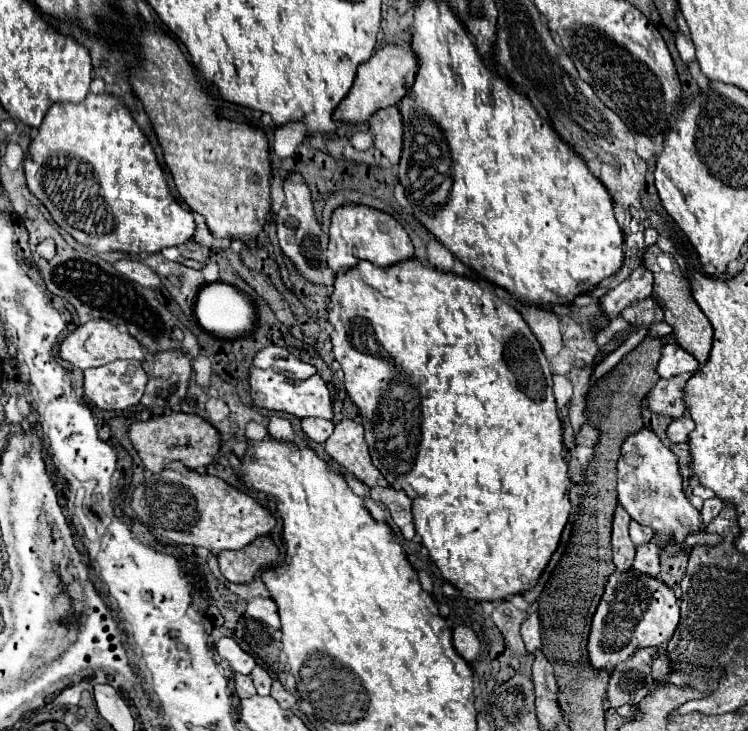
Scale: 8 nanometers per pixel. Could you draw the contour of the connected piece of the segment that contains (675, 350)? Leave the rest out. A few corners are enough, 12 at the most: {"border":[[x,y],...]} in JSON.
{"border":[[673,340],[665,344],[657,372],[673,378],[695,372],[699,362]]}

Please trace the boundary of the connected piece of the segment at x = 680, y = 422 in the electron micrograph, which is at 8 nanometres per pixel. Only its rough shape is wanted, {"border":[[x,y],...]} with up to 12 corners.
{"border":[[691,416],[675,418],[667,428],[671,442],[685,442],[693,432]]}

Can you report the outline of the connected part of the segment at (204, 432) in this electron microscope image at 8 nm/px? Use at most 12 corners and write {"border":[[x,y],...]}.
{"border":[[171,412],[131,422],[149,472],[179,460],[195,470],[219,456],[219,432]]}

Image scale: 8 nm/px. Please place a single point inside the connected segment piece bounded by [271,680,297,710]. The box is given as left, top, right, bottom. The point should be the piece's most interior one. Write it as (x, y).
(284, 699)

